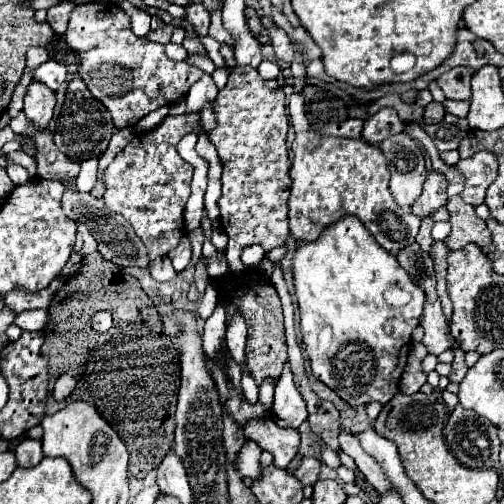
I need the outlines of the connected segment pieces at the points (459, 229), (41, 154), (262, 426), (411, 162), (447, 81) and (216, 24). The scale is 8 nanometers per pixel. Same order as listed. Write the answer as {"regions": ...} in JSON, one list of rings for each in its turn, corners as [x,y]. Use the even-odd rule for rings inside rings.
{"regions":[[[[460,195],[448,199],[446,209],[450,211],[450,225],[452,225],[452,235],[446,241],[450,251],[462,249],[466,243],[476,243],[482,249],[486,249],[492,243],[492,233],[486,227],[484,219],[480,219],[474,207],[464,203]]],[[[44,131],[36,139],[36,167],[38,167],[38,179],[56,179],[60,183],[76,179],[80,171],[78,163],[68,161],[66,155],[58,151],[50,131]]],[[[270,417],[248,419],[244,435],[256,441],[264,451],[270,451],[276,467],[286,469],[288,463],[298,455],[298,445],[300,445],[298,429],[292,427],[282,429]]],[[[398,133],[382,141],[380,149],[388,161],[390,191],[396,203],[404,209],[412,207],[426,181],[422,149],[408,133]]],[[[454,67],[448,73],[440,75],[438,85],[448,99],[470,101],[470,97],[472,97],[470,79],[472,79],[472,75],[474,75],[474,71],[470,71],[468,67]]],[[[214,9],[210,11],[210,33],[208,33],[212,39],[216,39],[218,43],[222,45],[234,45],[234,39],[232,35],[222,27],[222,11],[220,9]]]]}

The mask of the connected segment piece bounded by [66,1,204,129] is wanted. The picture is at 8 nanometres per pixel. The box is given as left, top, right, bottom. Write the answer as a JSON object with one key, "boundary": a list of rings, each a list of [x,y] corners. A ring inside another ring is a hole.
{"boundary":[[[112,1],[76,5],[70,13],[66,43],[78,53],[78,73],[90,93],[112,113],[116,129],[132,127],[150,111],[176,103],[204,75],[202,69],[186,61],[168,59],[164,45],[136,37],[130,29],[130,17]]]}

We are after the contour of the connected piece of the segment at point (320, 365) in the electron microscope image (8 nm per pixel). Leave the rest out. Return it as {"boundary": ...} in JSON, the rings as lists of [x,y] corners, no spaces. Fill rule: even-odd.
{"boundary":[[[354,215],[340,219],[338,223],[334,223],[334,227],[328,227],[314,243],[300,243],[296,247],[296,253],[294,253],[294,287],[296,287],[298,307],[300,307],[300,327],[302,327],[302,335],[304,335],[304,345],[306,345],[306,353],[310,357],[310,363],[312,363],[314,377],[320,379],[324,385],[328,385],[334,393],[338,393],[350,407],[368,405],[372,401],[378,401],[382,405],[388,403],[398,393],[396,385],[402,379],[404,367],[408,363],[408,353],[410,353],[410,347],[412,347],[412,331],[414,331],[414,327],[420,325],[420,315],[422,315],[422,307],[424,307],[424,291],[418,285],[414,285],[414,281],[400,267],[396,257],[392,257],[388,251],[382,251],[382,247],[378,247],[378,243],[374,243],[374,237],[370,235],[370,231],[366,231],[366,227],[362,227],[362,221],[354,219]],[[350,343],[360,343],[360,353],[364,353],[364,361],[332,363],[332,359],[340,357],[338,353],[344,351],[344,347],[350,345]]]}

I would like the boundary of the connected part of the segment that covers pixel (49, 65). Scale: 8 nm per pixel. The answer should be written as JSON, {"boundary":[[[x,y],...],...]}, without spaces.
{"boundary":[[[50,59],[32,71],[32,79],[38,83],[44,83],[48,89],[56,91],[66,81],[66,65]]]}

